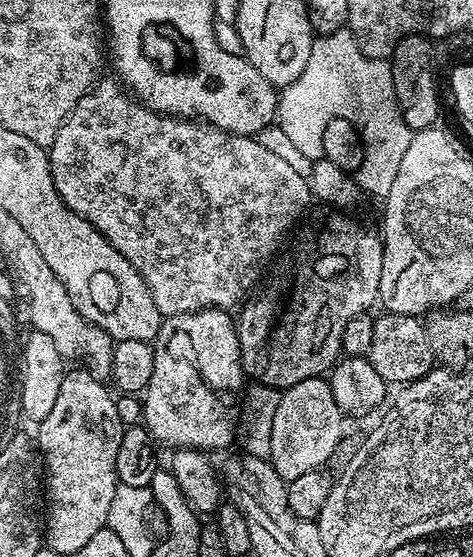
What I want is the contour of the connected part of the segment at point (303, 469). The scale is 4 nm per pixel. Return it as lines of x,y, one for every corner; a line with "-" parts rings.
325,378
305,379
285,388
280,394
280,405
276,405
276,417
272,417
272,449
269,458
279,477
289,481
304,473
325,468
326,462
333,457
342,441
342,422
342,410
340,405
336,405
330,384

